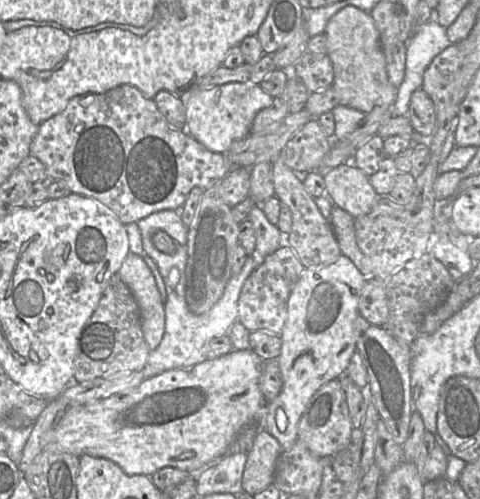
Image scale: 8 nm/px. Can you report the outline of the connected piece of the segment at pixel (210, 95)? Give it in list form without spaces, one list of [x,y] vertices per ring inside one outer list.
[[[241,82],[192,88],[181,98],[185,104],[186,131],[207,149],[217,153],[226,153],[235,141],[247,137],[255,116],[272,105],[274,100],[260,85]]]

